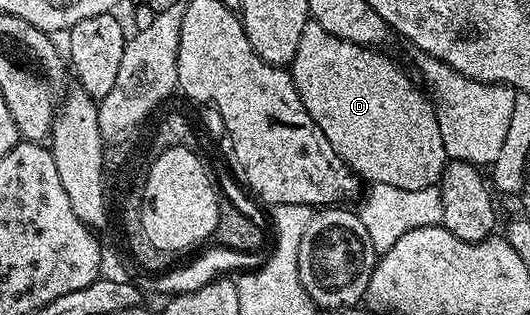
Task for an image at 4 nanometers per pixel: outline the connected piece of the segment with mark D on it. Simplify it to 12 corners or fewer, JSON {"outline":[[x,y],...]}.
{"outline":[[308,22],[290,74],[369,184],[449,162],[435,106],[380,49]]}

